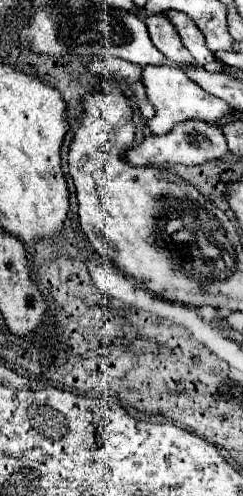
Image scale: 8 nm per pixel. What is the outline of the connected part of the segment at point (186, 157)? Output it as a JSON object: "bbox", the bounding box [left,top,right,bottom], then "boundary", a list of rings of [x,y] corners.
{"bbox":[125,121,227,165],"boundary":[[[187,121],[177,127],[173,127],[173,133],[167,133],[165,137],[149,135],[145,141],[125,155],[131,165],[163,165],[163,163],[183,163],[183,165],[203,165],[215,159],[221,159],[227,153],[227,141],[223,137],[221,129],[213,129],[211,125],[205,125],[201,121]]]}

